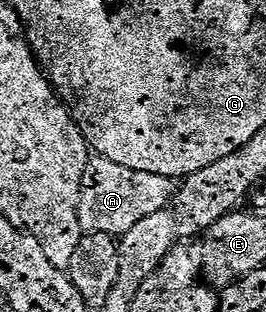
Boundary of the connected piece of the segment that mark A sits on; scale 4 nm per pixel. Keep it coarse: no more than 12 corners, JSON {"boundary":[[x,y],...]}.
{"boundary":[[94,157],[78,206],[87,235],[120,237],[167,210],[175,180]]}

